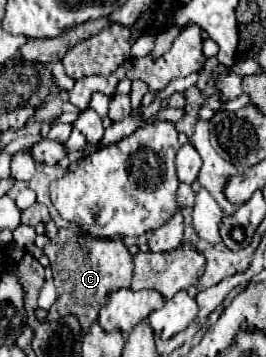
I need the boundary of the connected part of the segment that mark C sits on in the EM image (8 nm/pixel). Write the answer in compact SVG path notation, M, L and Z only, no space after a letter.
M50 220L45 224L45 234L54 238L46 244L44 254L50 260L58 300L50 310L50 318L62 318L74 314L80 320L82 334L88 332L92 322L98 318L98 312L110 292L120 288L130 288L132 280L132 254L122 240L100 240L88 234L78 234L74 230L58 230Z

